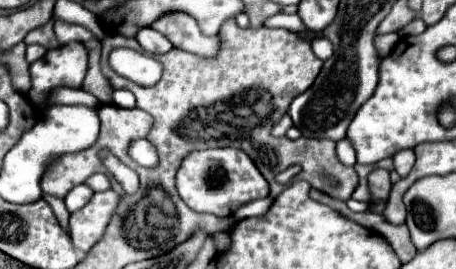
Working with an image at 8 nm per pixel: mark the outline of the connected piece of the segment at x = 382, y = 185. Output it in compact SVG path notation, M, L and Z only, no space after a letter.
M383 168L374 169L368 175L368 189L370 189L370 205L378 205L378 203L386 203L388 195L390 195L390 172Z

